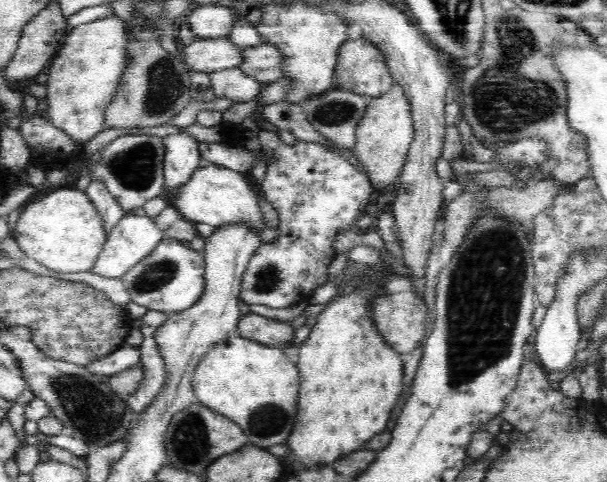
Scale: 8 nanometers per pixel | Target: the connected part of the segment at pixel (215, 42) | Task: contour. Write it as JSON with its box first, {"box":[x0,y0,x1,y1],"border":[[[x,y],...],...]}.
{"box":[180,37,243,73],"border":[[[227,37],[196,39],[180,49],[187,71],[214,73],[239,67],[243,62],[242,47],[234,45]]]}

